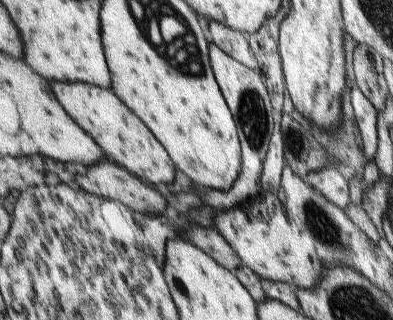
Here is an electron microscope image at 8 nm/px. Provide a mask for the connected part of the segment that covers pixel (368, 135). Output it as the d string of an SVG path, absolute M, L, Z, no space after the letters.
M351 80L349 84L348 107L363 138L363 153L370 162L377 155L377 110L359 90L355 81Z

